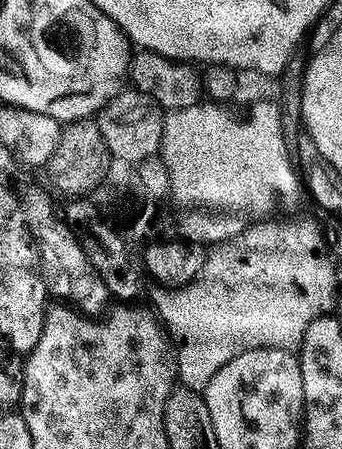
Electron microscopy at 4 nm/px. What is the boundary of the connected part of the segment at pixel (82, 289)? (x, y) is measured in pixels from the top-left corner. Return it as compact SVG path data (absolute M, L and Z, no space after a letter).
M41 187L37 193L28 193L22 188L19 193L21 208L25 210L25 222L29 225L37 246L37 263L41 266L45 292L50 298L70 303L87 315L100 314L100 309L111 299L110 291L87 259L83 247L77 241L76 233L69 227L69 222L53 206L49 193L50 190L45 187Z

